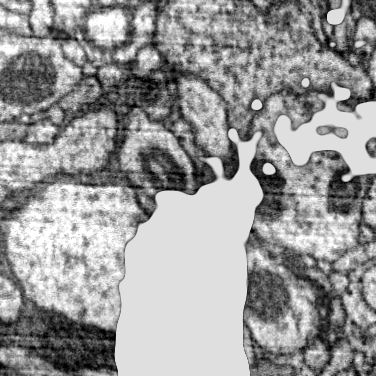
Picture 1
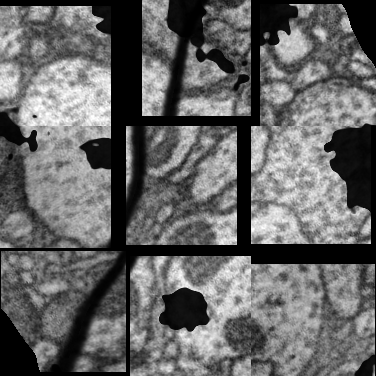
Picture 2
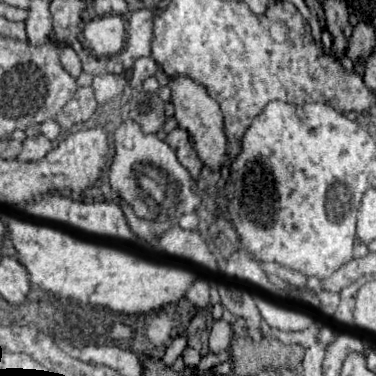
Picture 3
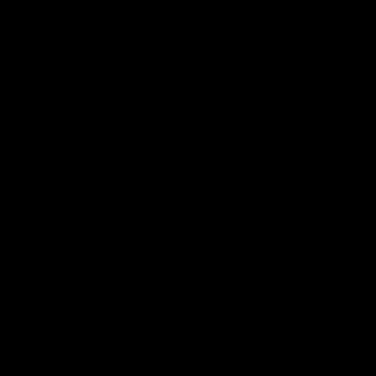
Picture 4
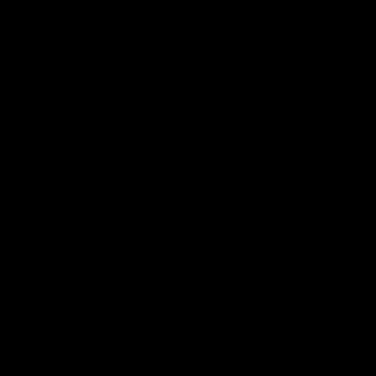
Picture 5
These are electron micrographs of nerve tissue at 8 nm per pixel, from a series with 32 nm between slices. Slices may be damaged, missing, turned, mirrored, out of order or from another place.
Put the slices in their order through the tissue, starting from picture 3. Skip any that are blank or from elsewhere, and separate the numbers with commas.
3, 1, 2

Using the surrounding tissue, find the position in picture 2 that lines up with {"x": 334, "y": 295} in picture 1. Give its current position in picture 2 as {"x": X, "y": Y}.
{"x": 148, "y": 366}

